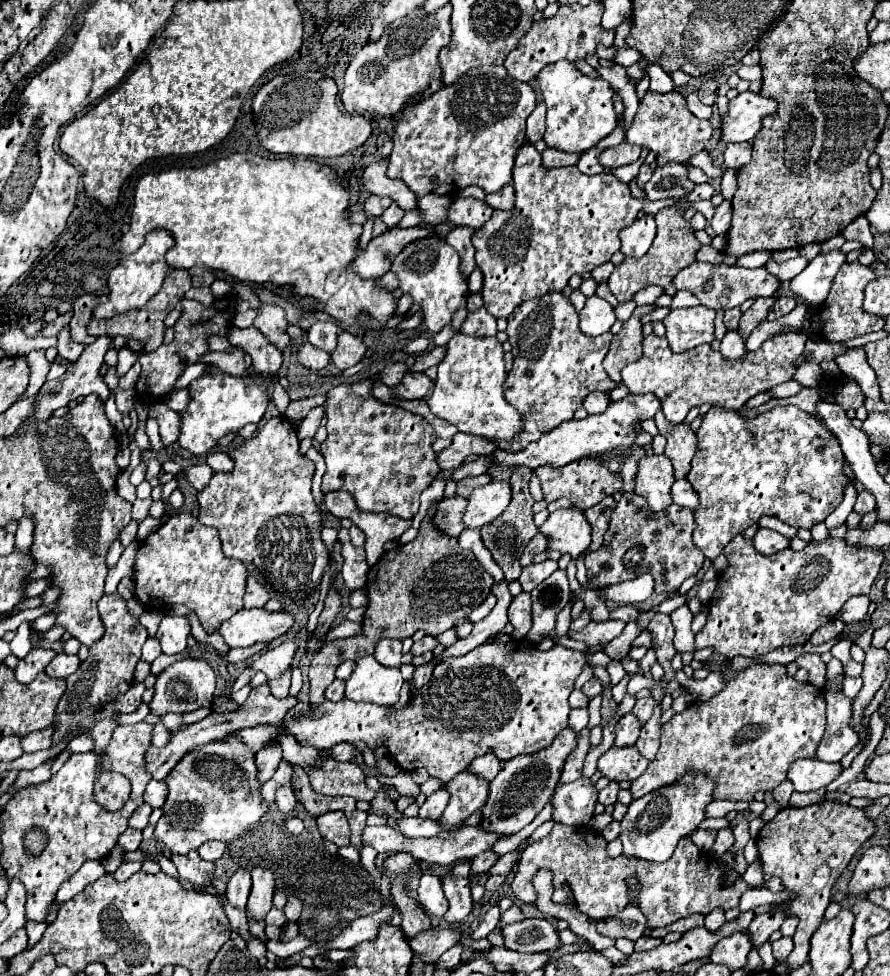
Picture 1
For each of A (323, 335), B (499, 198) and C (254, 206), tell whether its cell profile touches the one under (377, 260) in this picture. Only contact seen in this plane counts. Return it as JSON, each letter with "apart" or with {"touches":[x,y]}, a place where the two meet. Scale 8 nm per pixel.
{"A":"apart","B":"apart","C":{"touches":[355,272]}}

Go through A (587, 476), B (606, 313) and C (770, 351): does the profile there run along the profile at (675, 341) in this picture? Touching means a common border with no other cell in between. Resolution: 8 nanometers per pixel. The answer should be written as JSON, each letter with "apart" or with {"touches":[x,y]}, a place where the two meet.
{"A":"apart","B":"apart","C":{"touches":[683,351]}}

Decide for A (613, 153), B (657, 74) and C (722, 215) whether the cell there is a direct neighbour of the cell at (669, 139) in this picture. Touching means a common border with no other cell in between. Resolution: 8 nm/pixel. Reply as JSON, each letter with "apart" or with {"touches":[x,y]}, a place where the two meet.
{"A":{"touches":[632,143]},"B":{"touches":[661,92]},"C":"apart"}

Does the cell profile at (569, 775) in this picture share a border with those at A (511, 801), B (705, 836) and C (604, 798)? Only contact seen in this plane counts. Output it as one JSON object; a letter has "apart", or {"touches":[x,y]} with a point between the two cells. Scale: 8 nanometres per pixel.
{"A":{"touches":[568,757]},"B":"apart","C":"apart"}

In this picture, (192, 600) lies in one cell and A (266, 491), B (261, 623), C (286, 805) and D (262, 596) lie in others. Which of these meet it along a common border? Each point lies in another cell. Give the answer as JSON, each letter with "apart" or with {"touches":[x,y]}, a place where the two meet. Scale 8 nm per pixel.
{"A":{"touches":[221,542]},"B":{"touches":[229,618]},"C":"apart","D":{"touches":[244,589]}}

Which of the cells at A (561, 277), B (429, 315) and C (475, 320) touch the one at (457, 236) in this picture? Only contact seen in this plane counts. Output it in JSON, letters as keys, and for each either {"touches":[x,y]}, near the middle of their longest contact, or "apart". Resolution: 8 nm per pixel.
{"A":{"touches":[474,248]},"B":{"touches":[459,256]},"C":"apart"}

